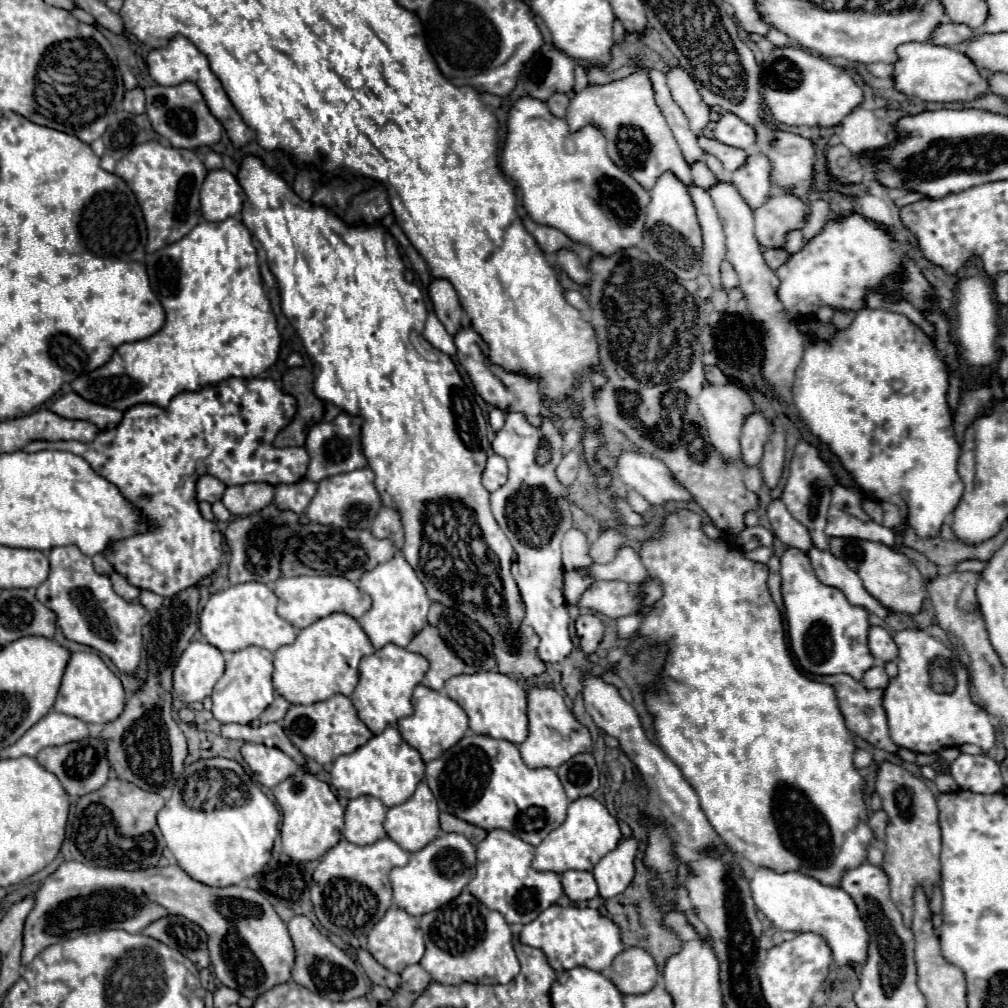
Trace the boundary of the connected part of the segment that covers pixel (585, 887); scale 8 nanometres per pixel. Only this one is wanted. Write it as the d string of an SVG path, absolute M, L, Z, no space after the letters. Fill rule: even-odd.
M578 870L564 872L562 888L572 902L586 902L598 894L598 886L592 872L578 872Z

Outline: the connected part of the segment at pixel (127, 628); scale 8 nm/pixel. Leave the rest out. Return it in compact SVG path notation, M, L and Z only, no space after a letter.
M58 546L50 554L50 576L36 588L36 598L58 614L58 626L64 636L106 654L118 670L130 674L136 670L142 652L142 626L150 622L150 612L142 604L122 600L106 576L96 574L92 560L76 546Z

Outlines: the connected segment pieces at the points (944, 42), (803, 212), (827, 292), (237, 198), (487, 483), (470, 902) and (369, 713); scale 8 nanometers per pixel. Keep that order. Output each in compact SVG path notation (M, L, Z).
M942 22L936 26L936 32L932 32L930 42L940 44L940 46L956 46L972 38L976 32L964 24L954 24L954 22Z
M774 190L772 198L762 208L754 210L756 238L764 248L784 248L786 234L802 230L806 216L810 216L808 202Z
M852 212L842 222L830 222L822 234L806 242L802 252L794 254L776 270L780 278L778 298L794 318L810 318L812 312L824 304L834 310L860 310L866 306L864 296L870 288L898 270L894 268L894 262L890 262L894 250L888 232L878 222Z
M228 170L208 172L200 190L202 216L208 222L220 222L236 216L244 204L244 190Z
M490 456L488 462L486 462L486 468L482 472L482 484L488 492L494 492L498 490L504 482L506 482L506 476L508 476L508 466L506 466L506 460L502 456Z
M464 890L450 904L428 912L420 918L426 952L420 966L440 984L508 984L518 972L520 964L512 948L512 932L500 912L484 908L468 890Z
M386 644L384 648L376 650L372 656L360 660L358 666L358 684L352 692L350 700L358 710L358 718L374 732L380 734L386 726L396 724L400 718L410 716L412 708L412 690L422 682L428 670L428 660L420 654L408 652L396 644Z

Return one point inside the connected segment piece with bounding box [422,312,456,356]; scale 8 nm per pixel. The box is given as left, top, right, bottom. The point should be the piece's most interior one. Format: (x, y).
(434, 332)

